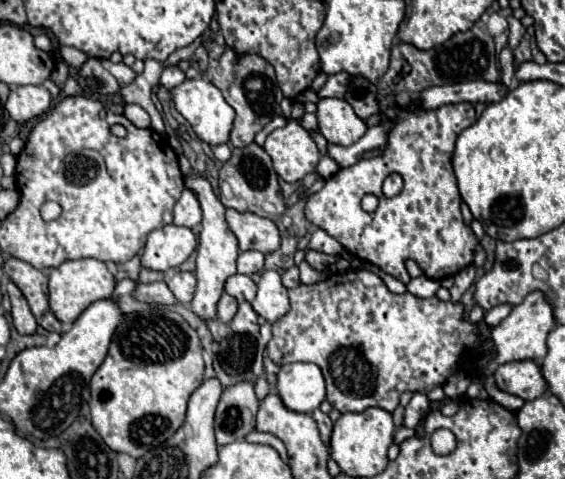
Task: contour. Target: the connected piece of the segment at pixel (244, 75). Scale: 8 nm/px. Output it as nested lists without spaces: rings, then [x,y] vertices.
[[[225,48],[223,56],[219,58],[219,66],[211,74],[211,82],[221,90],[225,102],[235,110],[235,122],[231,130],[231,144],[233,146],[249,146],[259,130],[271,120],[271,116],[281,114],[281,100],[283,94],[275,80],[273,66],[263,60],[259,54],[245,54],[239,56],[231,48]]]

